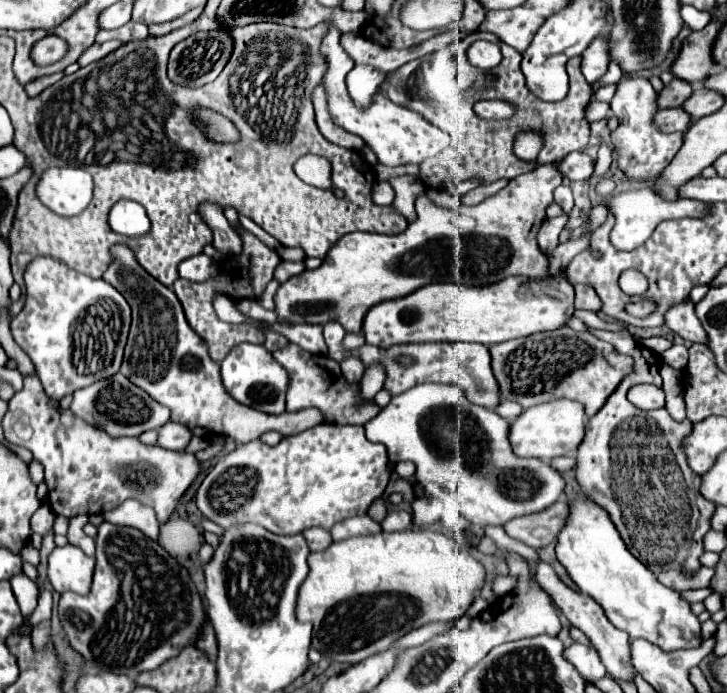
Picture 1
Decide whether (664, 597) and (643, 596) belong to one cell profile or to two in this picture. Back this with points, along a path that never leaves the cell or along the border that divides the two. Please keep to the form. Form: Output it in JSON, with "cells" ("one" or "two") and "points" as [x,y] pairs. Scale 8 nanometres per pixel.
{"cells":"one","points":[[654,600]]}

